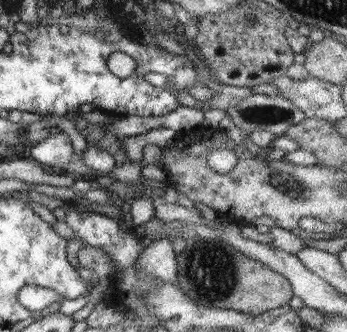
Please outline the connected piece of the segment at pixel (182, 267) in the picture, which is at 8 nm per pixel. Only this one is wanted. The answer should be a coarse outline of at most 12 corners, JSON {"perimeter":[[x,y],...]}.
{"perimeter":[[218,238],[175,257],[196,305],[256,316],[288,307],[285,276]]}

